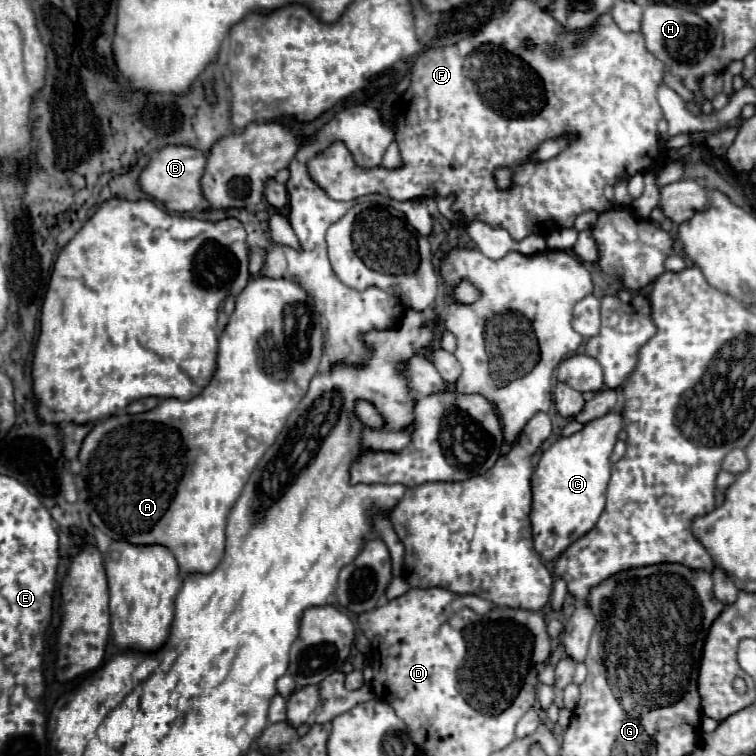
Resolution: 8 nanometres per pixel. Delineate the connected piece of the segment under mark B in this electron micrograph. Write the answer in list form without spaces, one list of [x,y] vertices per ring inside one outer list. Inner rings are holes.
[[[183,145],[163,147],[161,151],[157,151],[151,157],[149,165],[141,171],[139,187],[151,199],[163,203],[169,213],[187,213],[193,209],[201,209],[205,201],[201,197],[199,179],[201,179],[203,169],[205,169],[205,159],[207,159],[205,153],[191,149],[191,147],[183,147]]]

